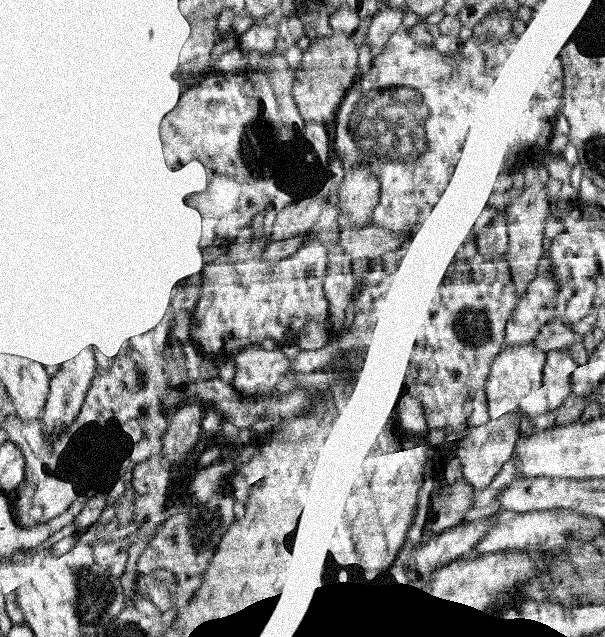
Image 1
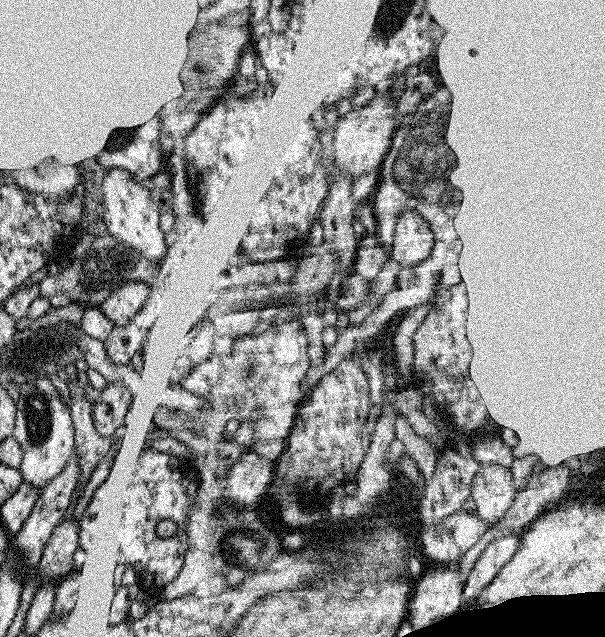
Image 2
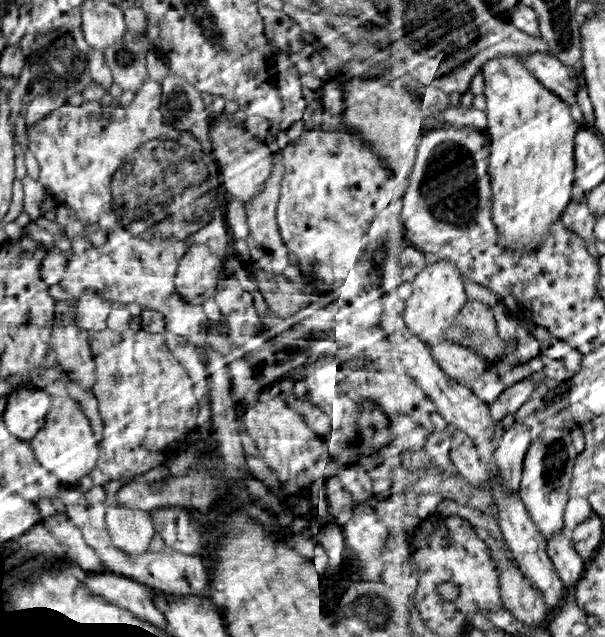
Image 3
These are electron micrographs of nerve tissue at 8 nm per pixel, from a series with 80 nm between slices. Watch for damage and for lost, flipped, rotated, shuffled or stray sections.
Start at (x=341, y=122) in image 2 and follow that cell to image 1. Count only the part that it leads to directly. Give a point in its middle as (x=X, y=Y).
(x=329, y=67)

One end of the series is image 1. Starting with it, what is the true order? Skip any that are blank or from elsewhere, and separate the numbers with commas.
1, 3, 2

